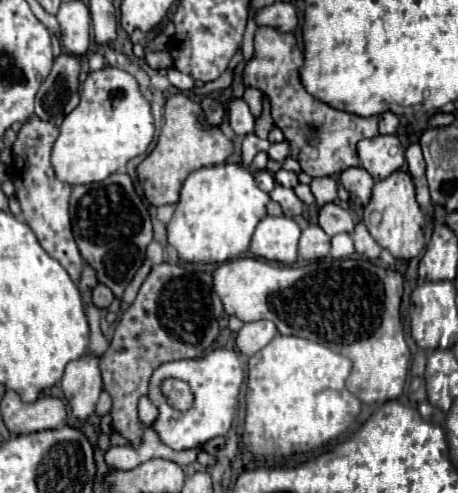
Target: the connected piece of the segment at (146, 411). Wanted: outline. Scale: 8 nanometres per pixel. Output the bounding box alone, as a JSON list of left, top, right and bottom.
[138,397,158,427]

